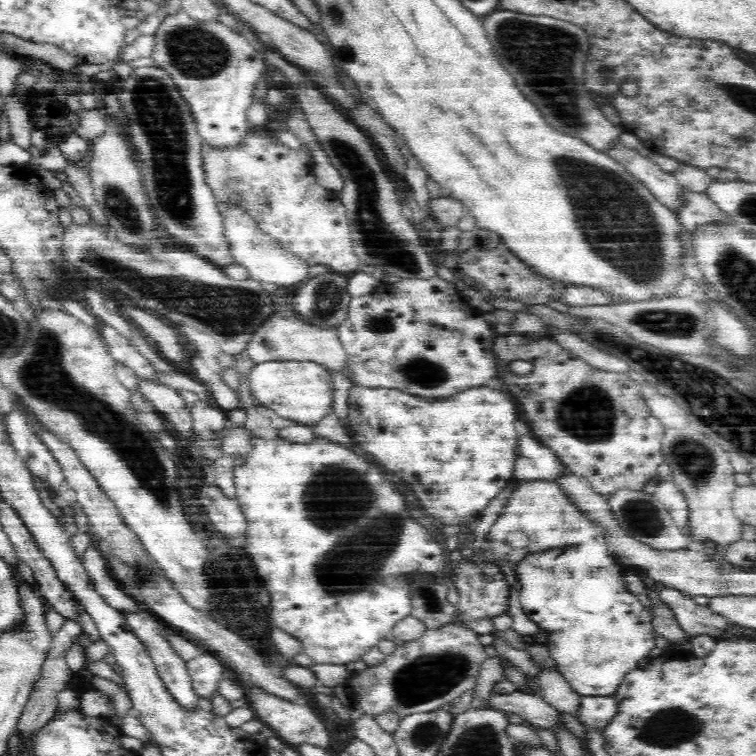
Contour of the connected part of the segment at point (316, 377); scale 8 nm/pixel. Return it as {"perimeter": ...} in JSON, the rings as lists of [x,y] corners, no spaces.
{"perimeter":[[[278,361],[256,363],[250,370],[248,379],[251,391],[255,394],[257,404],[263,409],[274,410],[278,416],[295,420],[299,424],[318,424],[328,414],[332,413],[332,374],[326,367],[312,361]]]}

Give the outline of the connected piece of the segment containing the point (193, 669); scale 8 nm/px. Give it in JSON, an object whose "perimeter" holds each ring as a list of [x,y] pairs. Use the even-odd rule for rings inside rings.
{"perimeter":[[[200,654],[186,663],[192,687],[200,698],[211,699],[219,692],[219,681],[223,678],[224,666],[211,654]]]}

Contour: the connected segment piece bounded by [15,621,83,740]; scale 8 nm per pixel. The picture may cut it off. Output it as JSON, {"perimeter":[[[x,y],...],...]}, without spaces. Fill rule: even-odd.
{"perimeter":[[[66,621],[60,630],[54,634],[52,640],[52,648],[49,654],[40,668],[40,676],[34,684],[32,694],[29,696],[28,703],[24,707],[22,716],[18,719],[17,725],[18,734],[22,734],[26,740],[30,736],[34,736],[38,730],[42,730],[50,718],[54,716],[56,712],[56,706],[58,706],[58,694],[66,689],[66,682],[70,681],[70,668],[65,661],[66,652],[74,644],[75,640],[83,634],[83,629],[80,623],[76,621]]]}

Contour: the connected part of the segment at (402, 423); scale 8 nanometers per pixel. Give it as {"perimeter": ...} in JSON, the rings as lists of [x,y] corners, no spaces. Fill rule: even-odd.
{"perimeter":[[[494,383],[478,386],[478,388],[470,388],[470,390],[462,390],[459,391],[458,394],[451,395],[445,399],[433,400],[420,398],[419,396],[414,396],[413,394],[408,394],[406,391],[398,389],[355,385],[350,388],[350,392],[348,392],[348,405],[350,405],[349,436],[364,454],[369,454],[374,458],[374,462],[378,462],[384,470],[394,474],[399,482],[405,484],[412,490],[412,494],[416,496],[427,516],[435,518],[438,524],[454,526],[454,523],[458,522],[460,518],[467,518],[468,515],[475,514],[476,511],[477,514],[480,514],[480,512],[488,506],[488,502],[492,502],[492,500],[500,494],[502,488],[506,488],[508,482],[514,479],[513,470],[516,462],[516,450],[518,450],[518,438],[520,438],[514,422],[518,420],[521,413],[518,408],[514,406],[514,402],[510,400],[510,394],[504,392],[504,386],[490,386],[490,384]]]}

